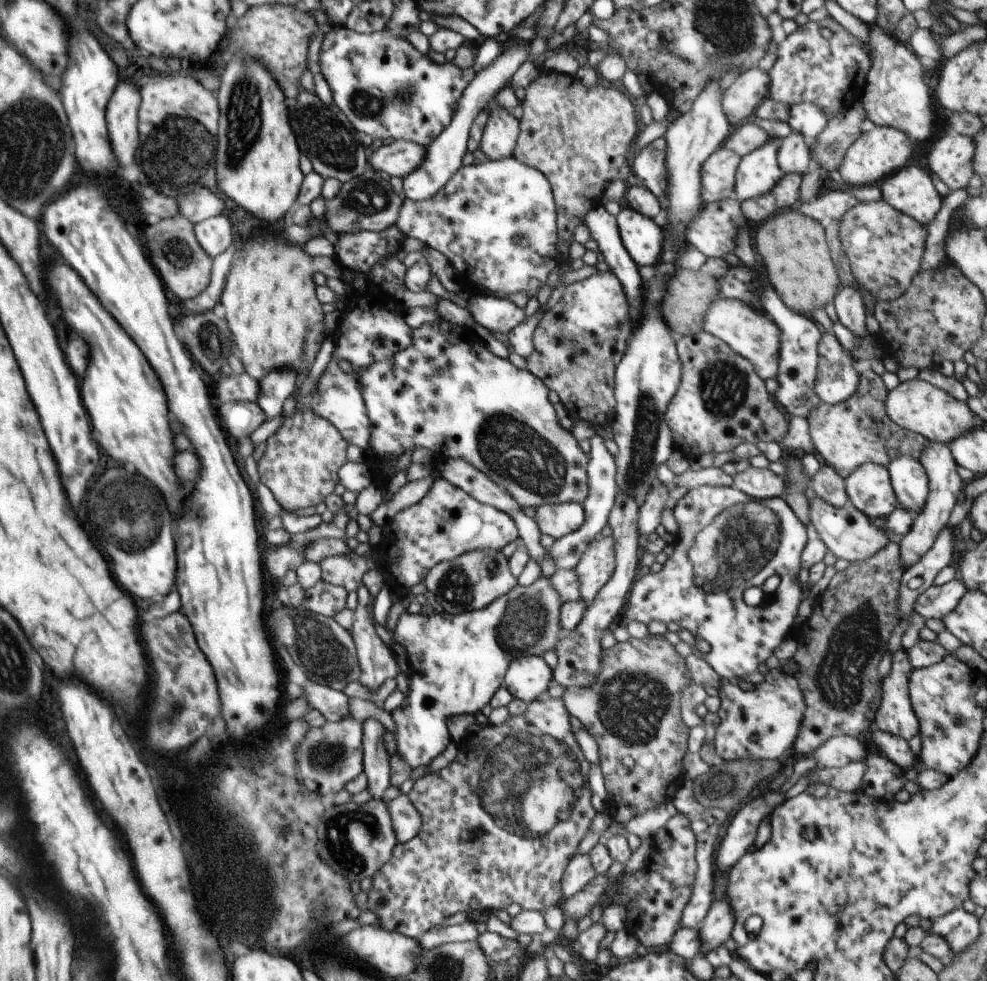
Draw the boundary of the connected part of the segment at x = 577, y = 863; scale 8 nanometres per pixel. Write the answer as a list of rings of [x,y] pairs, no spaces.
[[[588,853],[574,855],[562,875],[563,898],[558,906],[561,906],[564,899],[570,898],[584,888],[596,875],[596,869],[592,866]]]

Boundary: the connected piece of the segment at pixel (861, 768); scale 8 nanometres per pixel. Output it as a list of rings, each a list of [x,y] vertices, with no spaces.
[[[865,760],[857,763],[846,764],[837,768],[820,768],[817,767],[813,772],[812,783],[826,783],[844,792],[854,792],[860,790],[862,779],[865,773]]]

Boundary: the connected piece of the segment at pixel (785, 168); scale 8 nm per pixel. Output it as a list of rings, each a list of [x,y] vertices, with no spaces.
[[[796,131],[780,140],[777,148],[777,161],[784,174],[804,175],[814,168],[811,149],[806,145],[803,134]]]

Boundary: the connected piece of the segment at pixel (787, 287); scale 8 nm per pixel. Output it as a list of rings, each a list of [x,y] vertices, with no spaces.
[[[795,208],[776,213],[764,223],[762,228],[756,230],[754,248],[767,270],[769,283],[791,311],[810,317],[813,310],[830,304],[841,286],[839,272],[825,237],[825,228]]]

